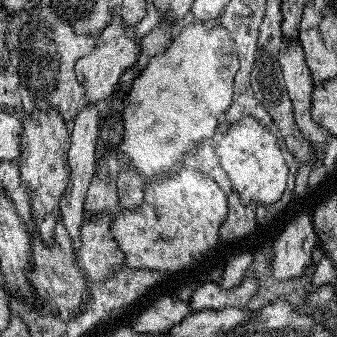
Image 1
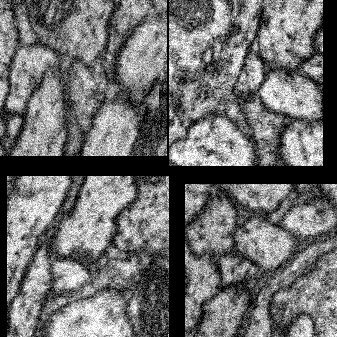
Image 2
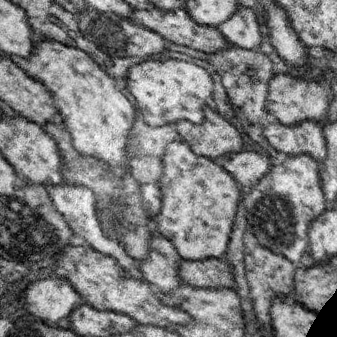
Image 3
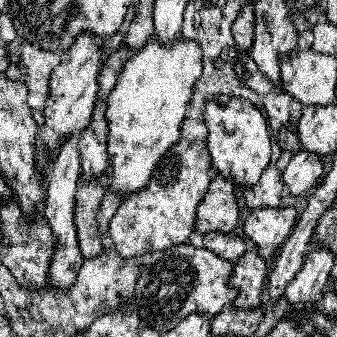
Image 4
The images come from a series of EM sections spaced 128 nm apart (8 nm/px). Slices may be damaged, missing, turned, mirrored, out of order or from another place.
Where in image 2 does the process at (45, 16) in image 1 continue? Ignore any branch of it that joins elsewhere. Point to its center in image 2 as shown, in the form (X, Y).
(28, 66)

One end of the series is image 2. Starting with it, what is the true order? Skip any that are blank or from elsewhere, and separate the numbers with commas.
2, 4, 1, 3

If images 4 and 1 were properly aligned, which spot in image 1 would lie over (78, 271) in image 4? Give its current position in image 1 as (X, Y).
(82, 270)

